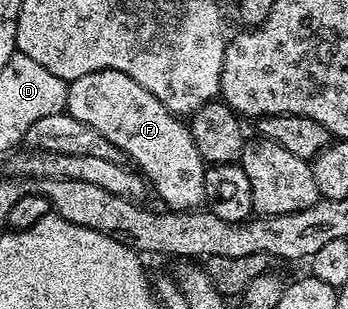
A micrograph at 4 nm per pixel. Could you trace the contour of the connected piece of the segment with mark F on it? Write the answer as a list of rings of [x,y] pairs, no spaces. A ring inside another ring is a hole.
[[[90,72],[68,83],[66,110],[117,145],[142,170],[152,162],[152,154],[174,152],[178,144],[192,142],[191,129],[185,123],[183,126],[177,115],[171,114],[138,80],[126,76],[126,72]]]

